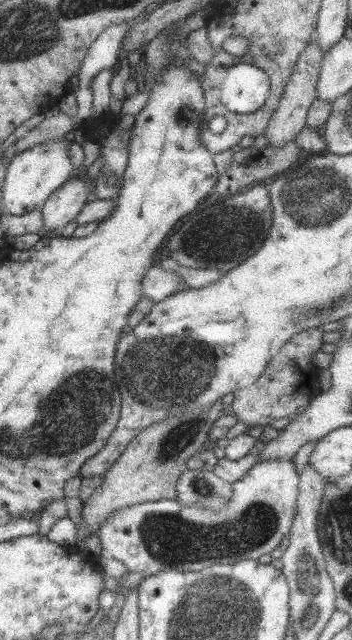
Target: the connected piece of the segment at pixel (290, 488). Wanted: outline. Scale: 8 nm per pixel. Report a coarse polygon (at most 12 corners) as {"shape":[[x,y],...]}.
{"shape":[[259,460],[218,511],[112,512],[106,555],[144,579],[258,559],[290,533],[300,475]]}

